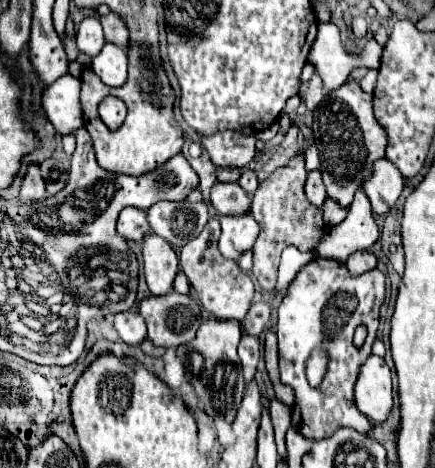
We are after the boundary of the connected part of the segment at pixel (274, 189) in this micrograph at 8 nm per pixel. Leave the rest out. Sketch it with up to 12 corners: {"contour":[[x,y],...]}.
{"contour":[[304,157],[260,183],[252,275],[274,291],[280,253],[314,251],[326,227],[304,195]]}

